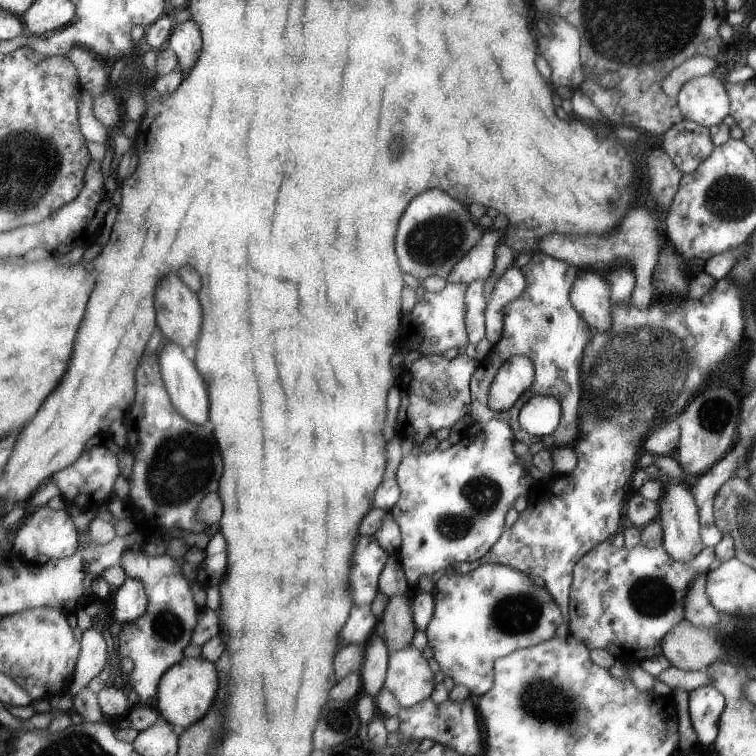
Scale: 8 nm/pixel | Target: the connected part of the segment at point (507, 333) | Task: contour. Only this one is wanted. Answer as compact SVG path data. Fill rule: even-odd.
M538 250L532 253L531 259L522 270L528 280L526 292L520 299L513 300L503 309L504 332L501 340L479 361L480 366L472 378L472 410L469 413L476 423L490 419L506 421L513 427L516 440L529 446L540 442L549 448L572 446L580 436L578 409L581 396L584 395L581 388L580 363L584 347L594 334L592 326L574 308L569 297L579 270L566 261L555 259ZM514 355L526 355L532 359L535 366L533 383L520 395L512 408L501 412L493 411L488 406L489 388L502 364ZM536 395L554 397L561 404L560 424L546 437L537 438L518 427L517 417L520 409Z

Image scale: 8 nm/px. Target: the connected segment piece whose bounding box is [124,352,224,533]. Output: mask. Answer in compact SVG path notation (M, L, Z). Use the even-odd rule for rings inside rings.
M158 352L146 360L141 360L136 370L136 398L126 411L126 418L124 418L128 435L125 449L134 455L133 470L128 479L129 502L132 509L138 506L144 512L146 518L143 521L150 521L154 529L168 528L170 530L173 528L174 532L178 533L181 530L203 532L210 526L197 519L197 508L209 492L218 490L218 478L222 476L222 468L224 468L222 456L214 440L210 422L206 426L191 423L177 411L177 408L174 408L169 391L165 387L162 366L158 362L160 362Z

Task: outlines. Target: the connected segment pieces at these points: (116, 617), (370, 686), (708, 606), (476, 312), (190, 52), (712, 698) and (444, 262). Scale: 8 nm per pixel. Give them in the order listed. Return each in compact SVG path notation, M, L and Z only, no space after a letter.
M128 577L114 591L111 619L115 624L126 624L138 620L147 609L147 594L141 580Z
M375 634L370 638L370 644L365 644L365 655L361 666L362 692L376 697L380 689L384 687L389 665L389 648L385 640Z
M700 573L693 578L692 587L686 593L685 618L694 626L711 629L719 624L721 614L709 599L707 576L708 573Z
M484 281L471 282L465 292L465 321L468 329L469 342L477 344L486 336L485 333L485 308L486 300L483 294Z
M193 19L176 24L166 46L178 56L178 66L188 73L201 55L203 38L199 24Z
M702 685L689 692L689 713L700 745L712 747L720 730L726 699L714 685Z
M432 188L415 196L402 216L402 228L398 228L398 256L402 256L402 272L424 281L429 276L448 278L458 262L480 240L486 229L472 220L466 206L450 198L446 192Z

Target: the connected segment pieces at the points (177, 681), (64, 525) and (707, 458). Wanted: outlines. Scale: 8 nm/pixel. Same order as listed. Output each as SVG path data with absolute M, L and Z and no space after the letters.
M201 654L197 657L185 656L161 676L156 711L170 724L183 729L188 728L212 708L213 698L218 690L218 677L216 664L206 660Z
M43 505L36 512L30 514L24 520L24 524L20 526L13 543L13 553L16 560L35 562L36 556L44 556L44 554L51 559L64 559L73 555L78 547L79 534L68 507L62 510L53 510L48 505Z
M724 386L706 389L690 403L675 420L681 423L680 444L675 458L686 474L701 476L712 468L736 442L740 399Z

